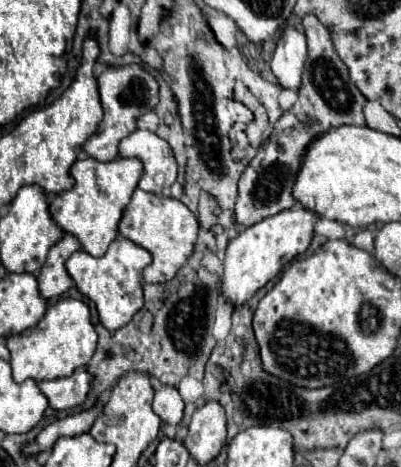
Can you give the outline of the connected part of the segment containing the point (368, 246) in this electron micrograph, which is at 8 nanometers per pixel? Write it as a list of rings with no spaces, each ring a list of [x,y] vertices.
[[[370,229],[358,231],[356,237],[354,237],[354,245],[356,245],[358,249],[364,249],[364,251],[372,253],[372,251],[374,251],[374,233],[372,233]]]

